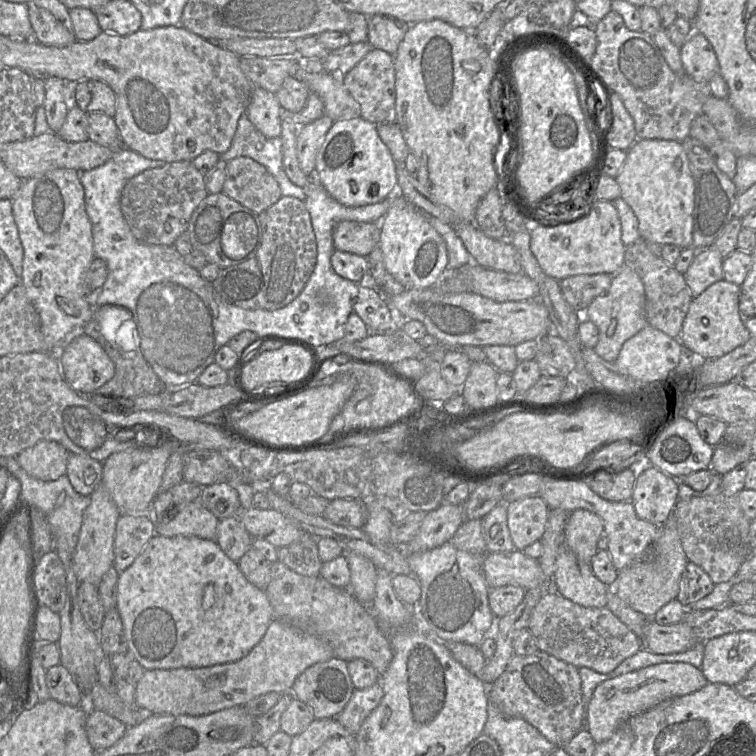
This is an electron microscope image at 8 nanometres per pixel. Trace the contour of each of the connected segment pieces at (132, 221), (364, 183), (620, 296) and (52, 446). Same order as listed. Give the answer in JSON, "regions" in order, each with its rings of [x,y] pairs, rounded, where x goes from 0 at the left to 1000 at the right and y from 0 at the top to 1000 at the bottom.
{"regions":[[[[254,213],[226,214],[216,221],[194,224],[173,235],[161,250],[159,275],[176,312],[184,320],[193,324],[229,325],[233,316],[246,308],[254,282],[275,257],[270,230]]],[[[479,155],[442,161],[419,202],[418,226],[434,257],[456,272],[501,269],[525,254],[517,201],[501,181],[497,164]]],[[[823,353],[811,364],[806,382],[790,392],[770,414],[792,437],[791,454],[786,464],[796,475],[812,480],[824,455],[857,430],[852,376],[845,364],[833,354]]],[[[54,582],[22,602],[22,611],[41,631],[73,636],[87,628],[93,598],[73,583]]]]}

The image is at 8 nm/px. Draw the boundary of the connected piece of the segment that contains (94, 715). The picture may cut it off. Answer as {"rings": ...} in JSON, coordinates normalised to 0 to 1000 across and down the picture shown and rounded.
{"rings":[[[116,935],[112,966],[126,995],[149,987],[164,974],[168,963],[164,956],[144,944]]]}

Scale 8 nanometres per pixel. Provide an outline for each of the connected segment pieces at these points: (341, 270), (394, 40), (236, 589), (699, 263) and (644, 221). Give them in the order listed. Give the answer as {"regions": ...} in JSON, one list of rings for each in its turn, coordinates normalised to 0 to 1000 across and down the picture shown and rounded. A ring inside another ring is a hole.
{"regions":[[[[443,329],[438,339],[438,351],[454,368],[475,374],[475,377],[496,380],[485,340]]],[[[512,20],[487,21],[485,54],[492,63],[521,74],[542,34],[526,24]]],[[[205,706],[177,743],[161,758],[157,758],[153,804],[163,824],[169,861],[176,865],[177,872],[192,886],[267,884],[316,874],[327,868],[344,849],[362,819],[361,804],[352,782],[332,772],[319,757],[315,745],[307,742],[286,716],[267,713],[259,709],[217,710]]],[[[947,327],[926,329],[905,362],[915,393],[922,393],[943,374],[958,369],[958,341]]],[[[844,184],[831,197],[829,209],[813,235],[821,262],[835,274],[845,295],[847,313],[856,320],[892,323],[901,329],[915,327],[919,242],[902,188],[873,184]]]]}

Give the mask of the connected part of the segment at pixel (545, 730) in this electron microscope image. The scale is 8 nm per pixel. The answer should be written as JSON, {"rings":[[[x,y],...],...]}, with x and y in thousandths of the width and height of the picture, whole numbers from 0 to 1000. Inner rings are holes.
{"rings":[[[714,860],[698,868],[680,865],[667,889],[647,907],[646,925],[667,946],[697,954],[735,988],[749,987],[769,964],[775,963],[770,903],[765,884]]]}

